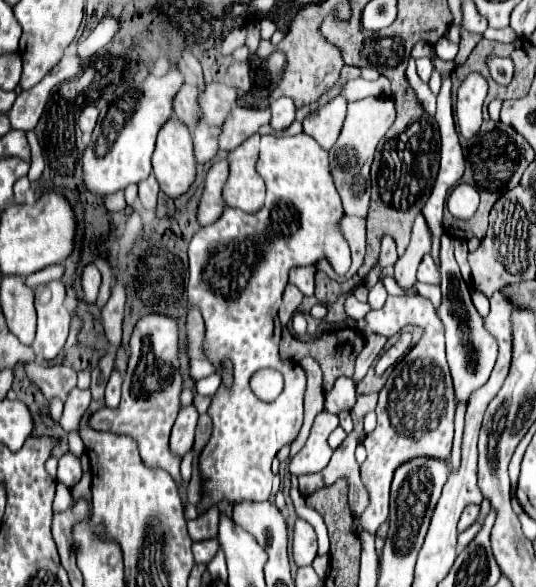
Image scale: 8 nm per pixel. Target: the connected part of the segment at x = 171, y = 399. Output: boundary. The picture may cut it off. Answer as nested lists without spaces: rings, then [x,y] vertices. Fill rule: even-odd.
[[[163,314],[143,316],[129,344],[129,368],[123,380],[123,396],[117,410],[97,410],[89,416],[89,428],[97,432],[113,432],[131,436],[137,446],[145,466],[167,470],[177,484],[181,484],[179,476],[179,458],[169,454],[169,434],[171,426],[179,412],[179,394],[183,386],[183,376],[179,370],[179,346],[177,346],[177,320],[167,318]]]

